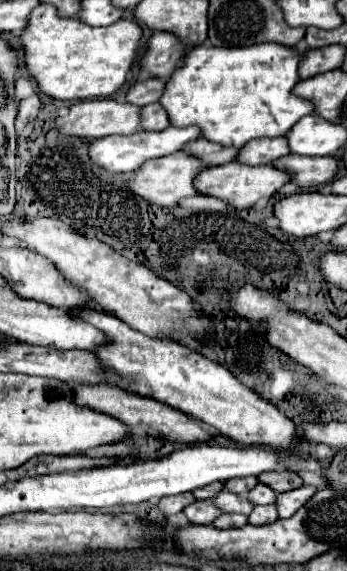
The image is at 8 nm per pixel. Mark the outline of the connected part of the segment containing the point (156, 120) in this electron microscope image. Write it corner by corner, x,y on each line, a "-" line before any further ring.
150,103
150,105
142,107
142,111
140,111
140,127
144,131
162,131
168,125
170,123
168,123
168,117
166,117
166,111
162,109
162,105

